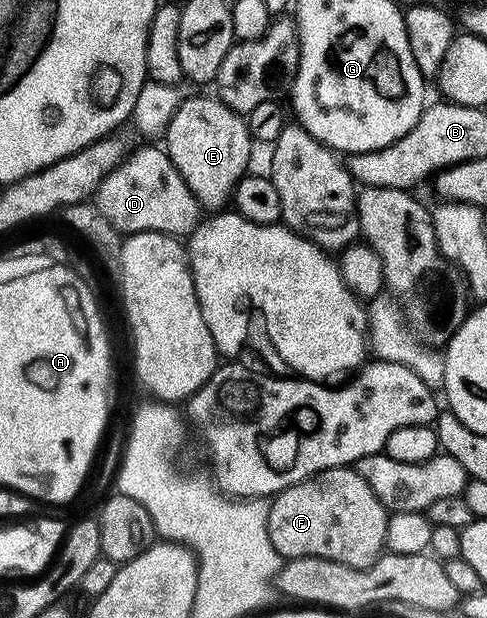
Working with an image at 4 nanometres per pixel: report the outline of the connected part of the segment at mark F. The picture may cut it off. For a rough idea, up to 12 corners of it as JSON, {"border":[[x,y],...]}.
{"border":[[353,466],[279,491],[268,537],[283,560],[368,569],[385,505]]}

